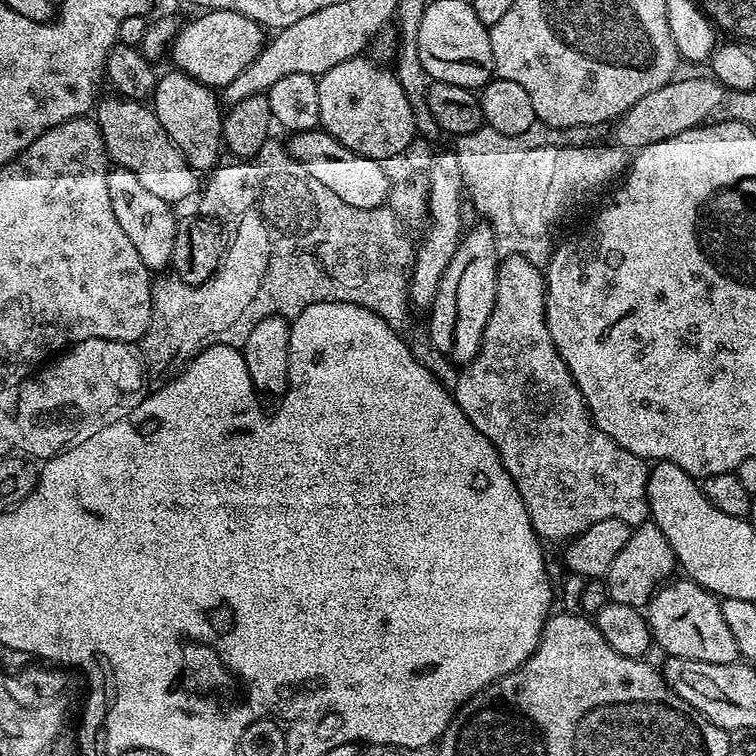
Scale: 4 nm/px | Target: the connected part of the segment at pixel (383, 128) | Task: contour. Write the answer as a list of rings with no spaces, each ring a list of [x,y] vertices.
[[[363,55],[353,60],[338,62],[330,70],[318,77],[318,98],[320,99],[320,128],[330,133],[342,146],[354,150],[371,160],[388,162],[391,156],[399,157],[410,146],[417,135],[414,114],[410,102],[406,102],[406,94],[398,82],[395,71],[379,68],[372,60],[364,60]]]

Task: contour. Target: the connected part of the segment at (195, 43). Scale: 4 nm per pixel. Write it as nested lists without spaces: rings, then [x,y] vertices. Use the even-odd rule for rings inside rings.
[[[211,10],[201,11],[188,25],[181,27],[170,45],[170,57],[174,63],[175,71],[185,72],[193,76],[198,82],[213,90],[222,90],[258,54],[264,49],[266,43],[265,29],[258,22],[246,18],[246,14],[238,14],[234,10]]]

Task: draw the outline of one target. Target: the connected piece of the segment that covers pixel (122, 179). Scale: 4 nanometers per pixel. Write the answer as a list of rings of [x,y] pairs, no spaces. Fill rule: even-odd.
[[[113,167],[106,178],[106,190],[110,193],[110,206],[114,206],[114,218],[118,218],[118,226],[130,238],[134,250],[138,250],[138,258],[148,268],[149,273],[157,274],[171,265],[171,254],[174,251],[174,240],[178,216],[175,216],[173,205],[162,202],[150,194],[150,190],[138,183],[138,178],[130,174],[130,170]]]

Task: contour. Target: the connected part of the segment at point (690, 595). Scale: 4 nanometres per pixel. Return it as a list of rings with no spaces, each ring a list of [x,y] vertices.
[[[669,579],[657,588],[646,605],[655,647],[660,647],[668,656],[694,658],[698,662],[737,663],[740,651],[734,642],[734,634],[730,634],[730,626],[726,626],[720,600],[690,579],[676,579]]]

